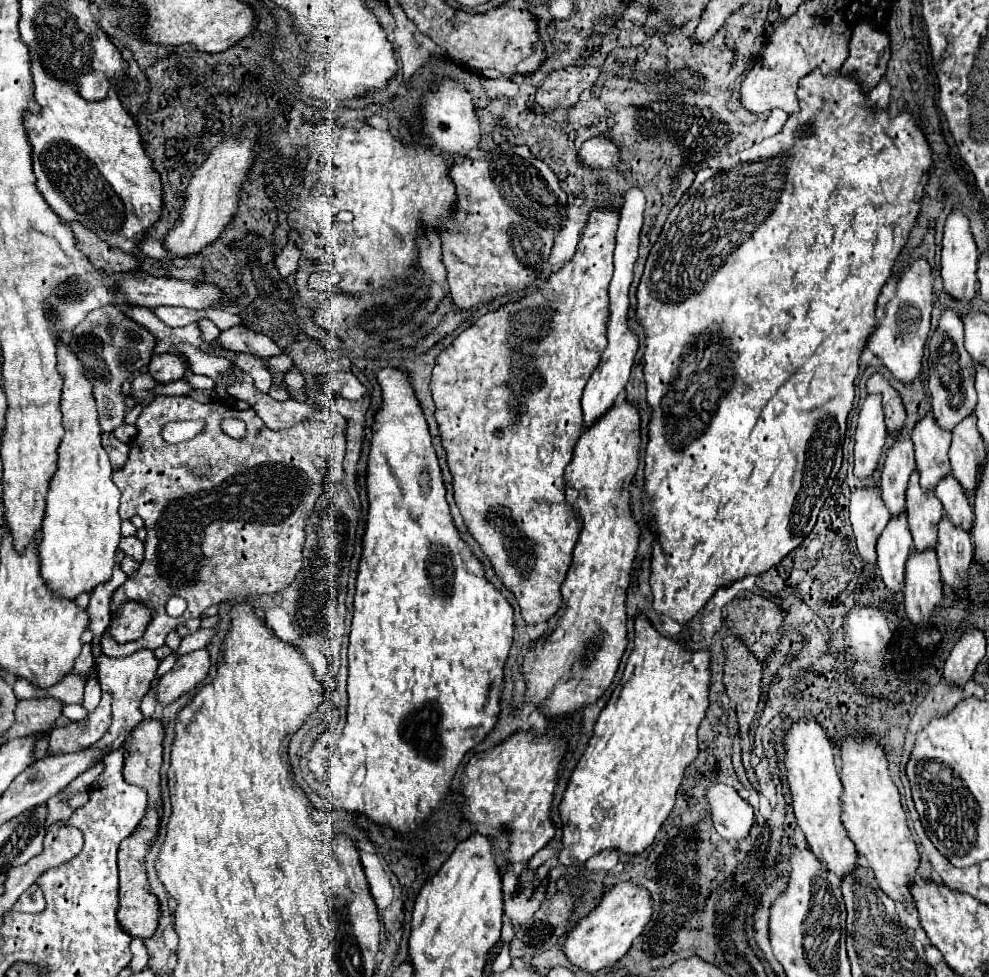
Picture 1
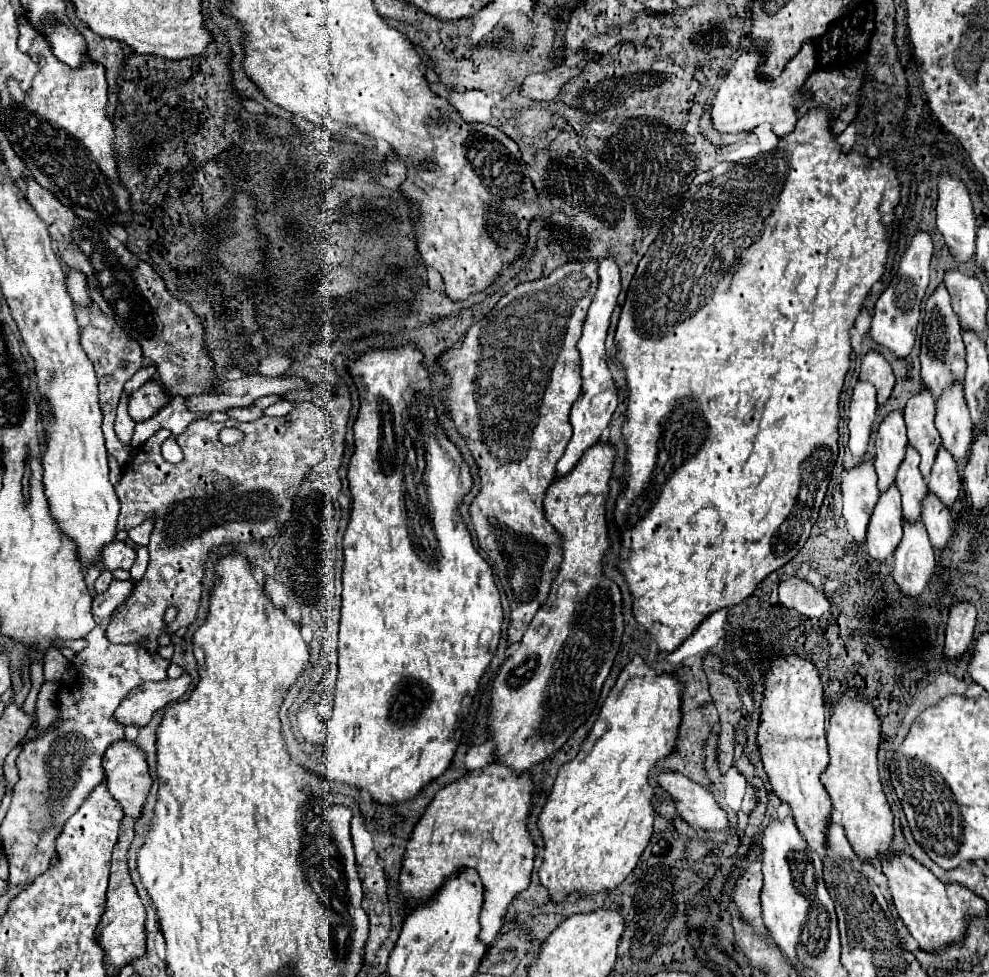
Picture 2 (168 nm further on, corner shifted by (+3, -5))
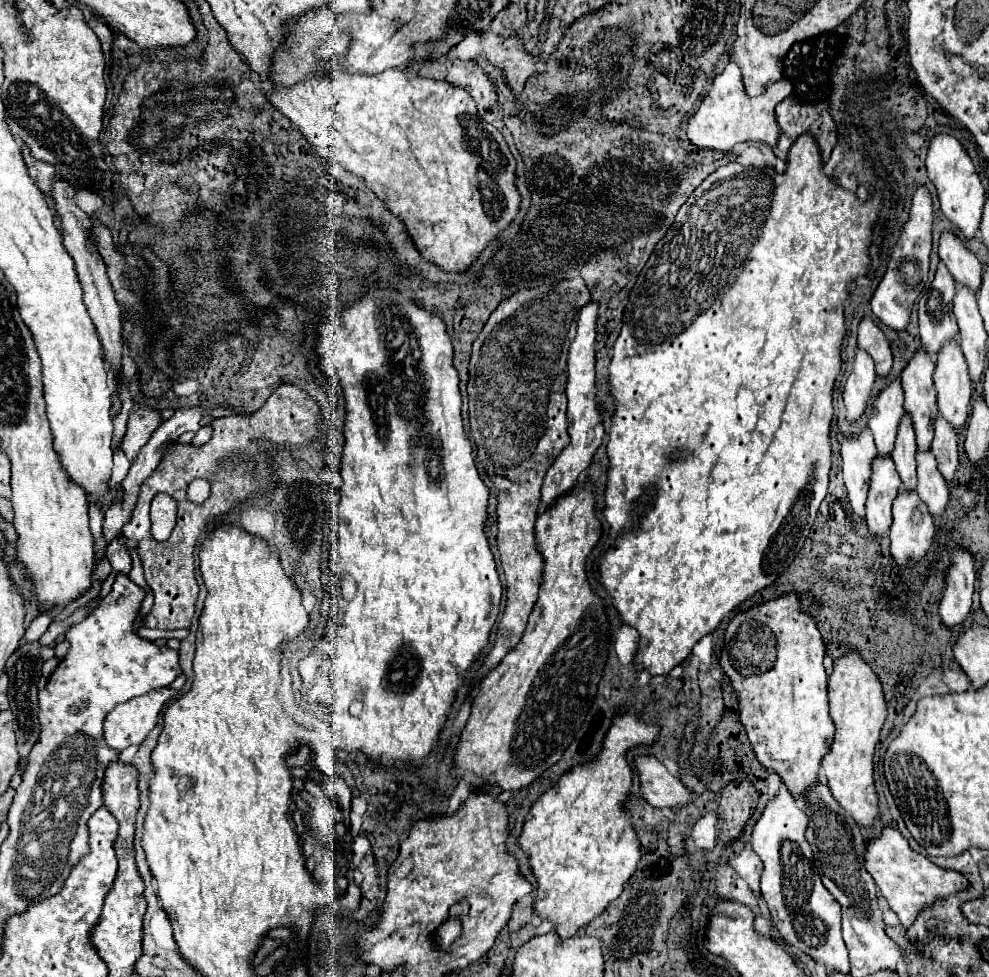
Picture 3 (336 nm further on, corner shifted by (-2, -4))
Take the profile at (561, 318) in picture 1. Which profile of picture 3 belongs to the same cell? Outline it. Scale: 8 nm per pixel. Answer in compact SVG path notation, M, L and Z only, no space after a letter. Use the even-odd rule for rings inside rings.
M576 277L570 281L560 281L552 287L534 287L522 289L510 299L502 301L498 309L490 315L480 337L474 341L472 359L470 359L470 381L468 381L468 399L470 399L470 433L478 447L478 461L484 465L486 473L498 489L498 551L502 569L506 575L506 607L496 631L494 647L484 657L482 667L476 675L482 677L492 671L504 655L516 647L524 635L528 615L538 599L540 579L542 579L542 557L534 541L534 523L536 511L540 505L540 485L548 465L556 459L560 449L568 445L566 431L566 359L568 347L576 337L576 321L580 309L590 303L590 293L584 279Z

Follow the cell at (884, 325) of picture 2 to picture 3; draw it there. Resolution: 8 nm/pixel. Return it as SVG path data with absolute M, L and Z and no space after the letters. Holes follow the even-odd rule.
M920 185L912 195L908 221L904 223L904 227L898 235L898 245L890 253L886 273L870 299L872 313L884 325L888 325L892 329L904 329L908 325L912 305L928 281L930 249L932 249L932 201L930 201L928 189L924 185Z

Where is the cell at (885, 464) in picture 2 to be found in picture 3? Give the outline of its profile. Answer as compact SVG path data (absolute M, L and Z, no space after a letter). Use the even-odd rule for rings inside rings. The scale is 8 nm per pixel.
M894 379L886 389L878 393L872 411L868 415L868 427L876 439L880 455L892 453L892 443L896 439L902 415L904 415L904 393L900 379Z

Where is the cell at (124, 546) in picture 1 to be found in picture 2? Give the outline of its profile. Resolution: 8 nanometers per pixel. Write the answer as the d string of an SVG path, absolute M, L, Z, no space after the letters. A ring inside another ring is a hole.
M115 540L103 550L101 558L103 558L103 566L109 568L109 570L117 570L117 568L131 570L131 566L133 566L137 556L135 556L135 548L133 546L129 546L127 542Z

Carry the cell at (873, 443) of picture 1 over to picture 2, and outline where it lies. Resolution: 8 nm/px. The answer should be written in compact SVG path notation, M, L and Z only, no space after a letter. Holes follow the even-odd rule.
M857 382L849 406L849 450L855 458L863 458L867 452L871 426L875 424L877 398L875 388L869 382Z

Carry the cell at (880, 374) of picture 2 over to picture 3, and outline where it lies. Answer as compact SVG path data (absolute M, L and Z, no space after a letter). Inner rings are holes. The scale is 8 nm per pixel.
M862 317L858 325L858 345L868 351L868 355L876 363L876 373L878 375L888 375L892 369L892 353L890 353L890 343L886 335L882 333L880 327L874 325L870 317Z

